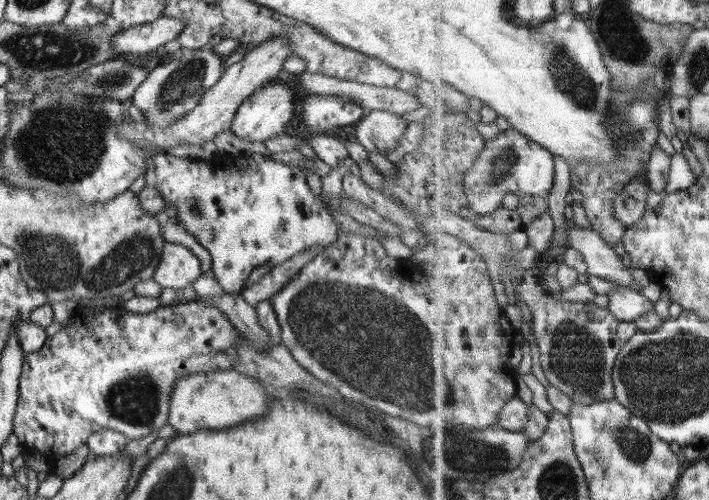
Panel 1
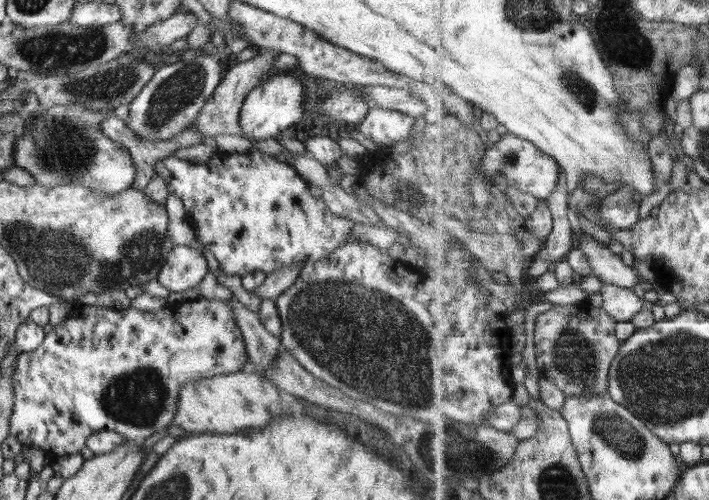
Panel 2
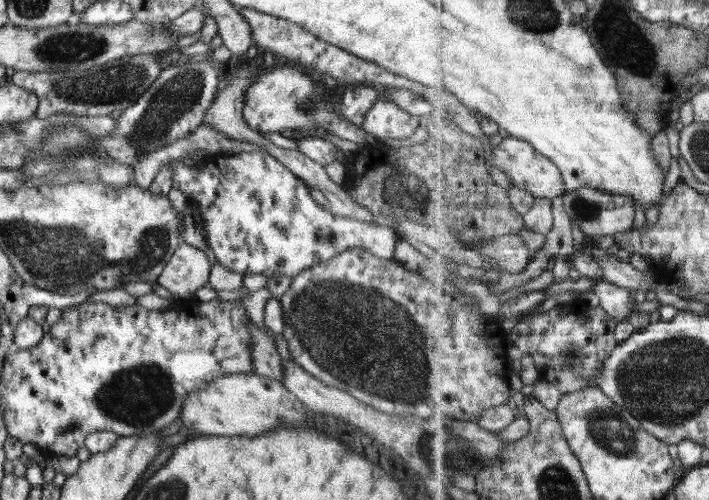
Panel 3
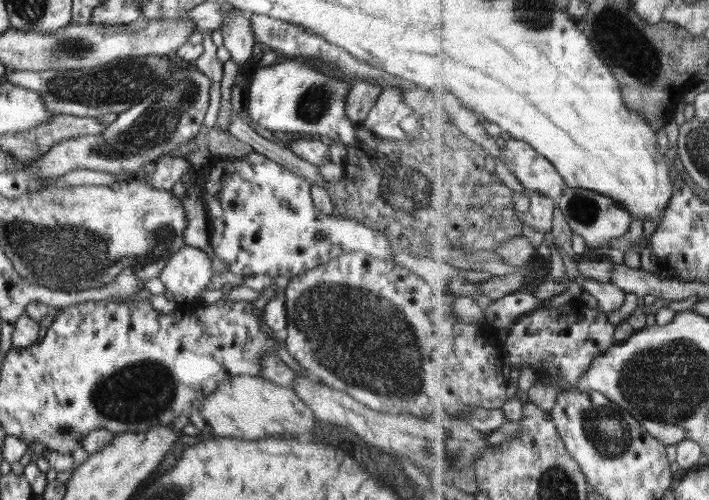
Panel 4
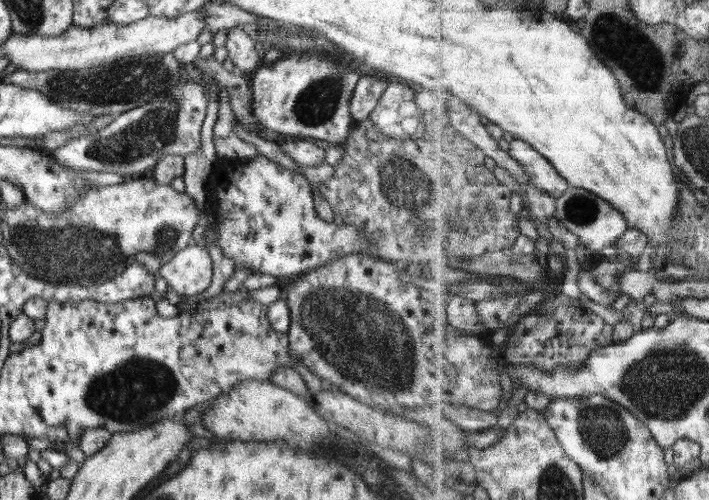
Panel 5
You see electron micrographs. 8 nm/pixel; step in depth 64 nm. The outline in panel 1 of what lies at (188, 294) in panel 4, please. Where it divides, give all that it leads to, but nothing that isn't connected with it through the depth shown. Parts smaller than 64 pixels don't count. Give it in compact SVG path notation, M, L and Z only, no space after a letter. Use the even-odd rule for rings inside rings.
M165 242L162 260L154 270L153 279L161 288L186 288L200 278L202 262L189 248L177 243Z

